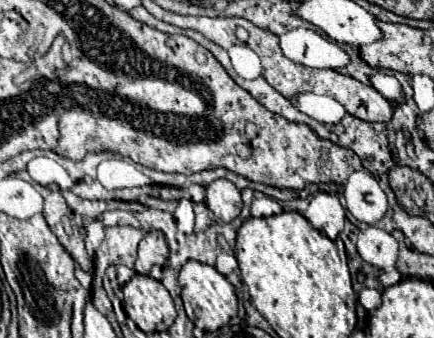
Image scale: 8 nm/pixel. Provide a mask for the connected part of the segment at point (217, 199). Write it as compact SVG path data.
M216 179L206 187L206 205L222 223L230 223L240 215L240 191L228 179Z

